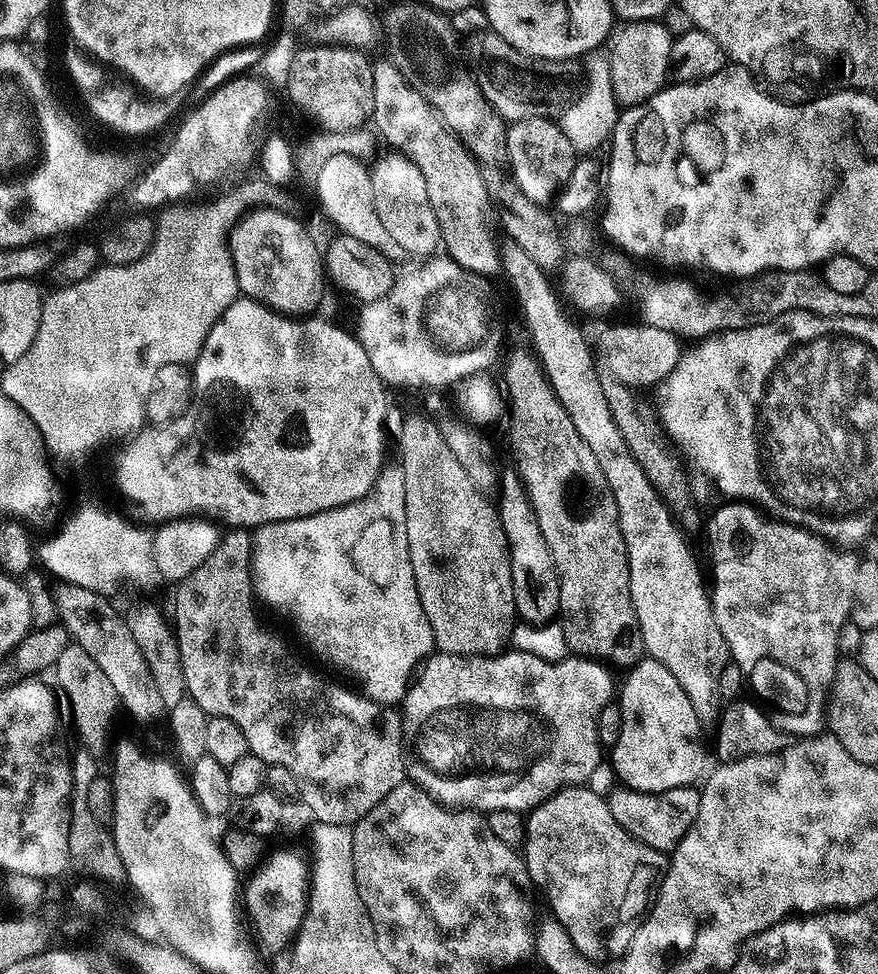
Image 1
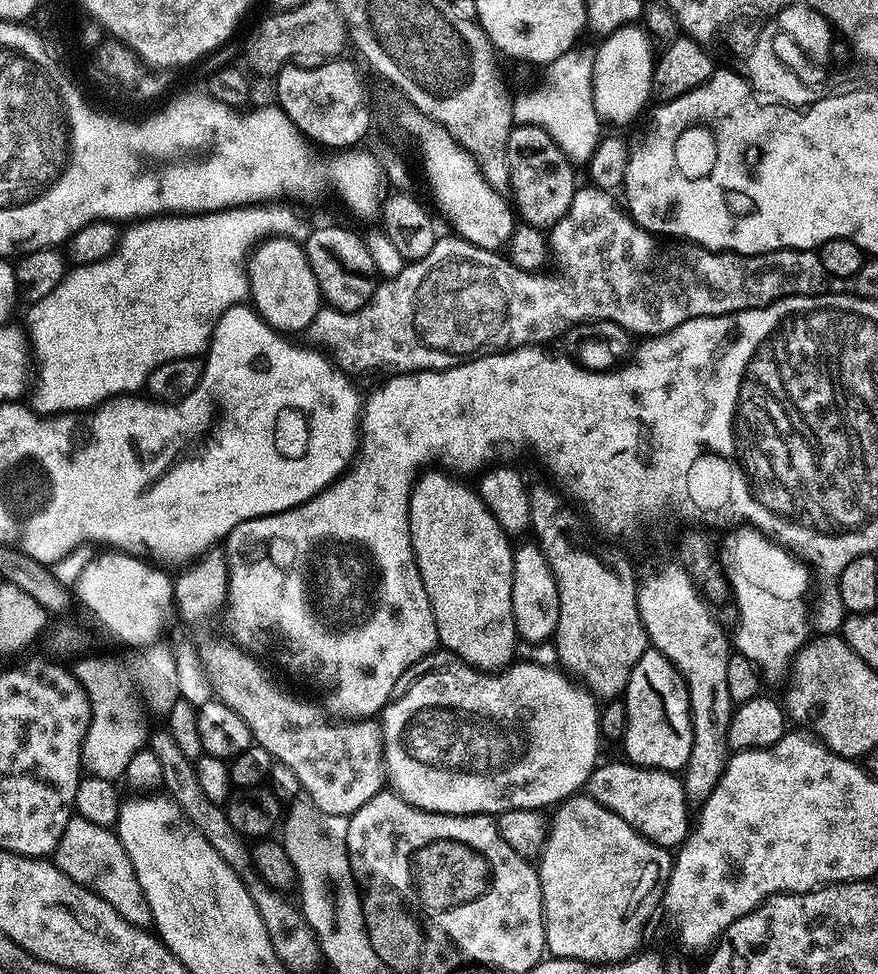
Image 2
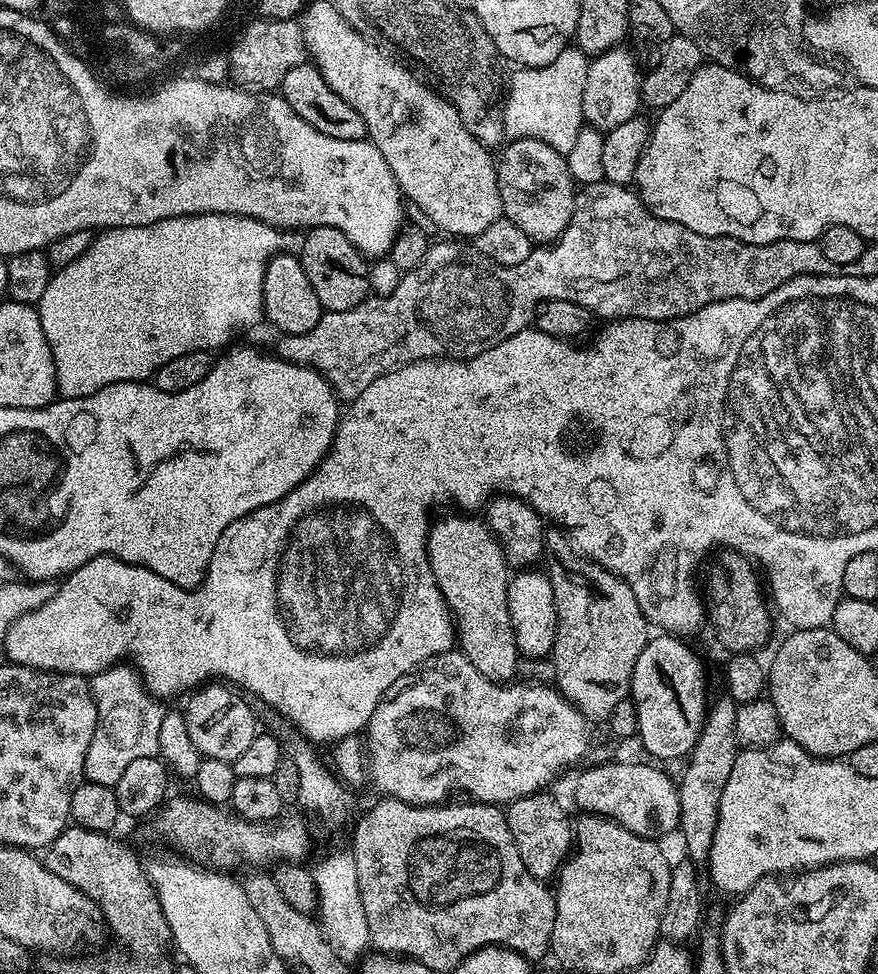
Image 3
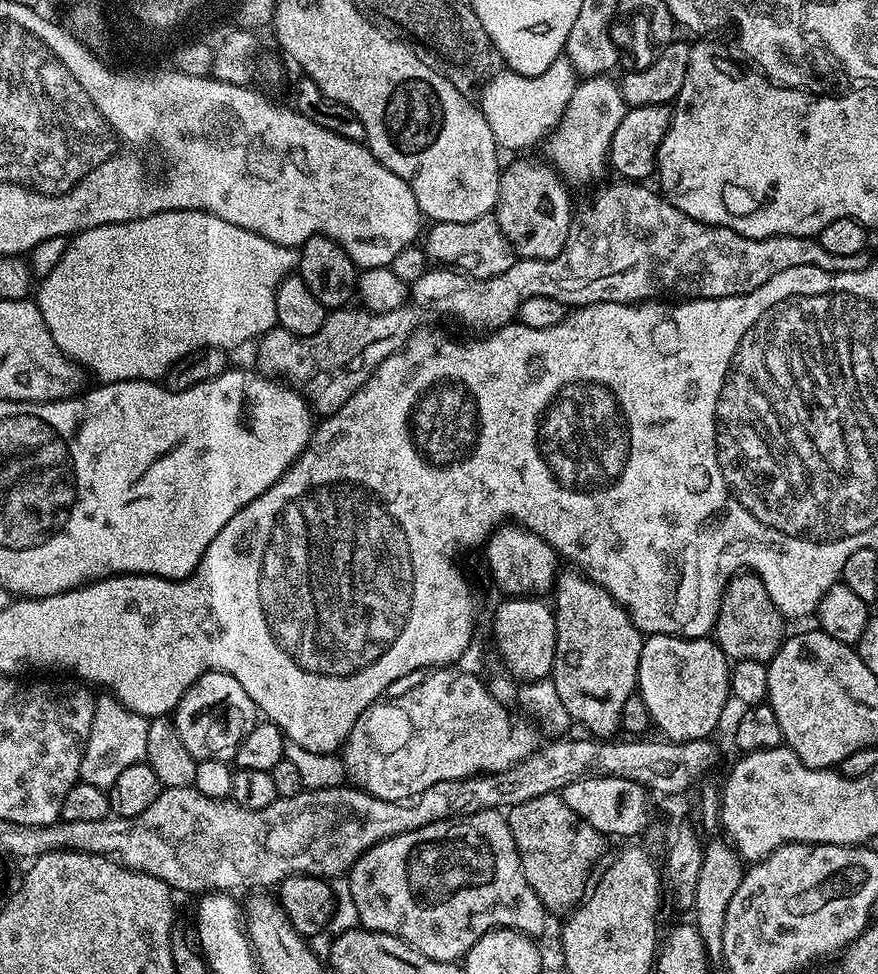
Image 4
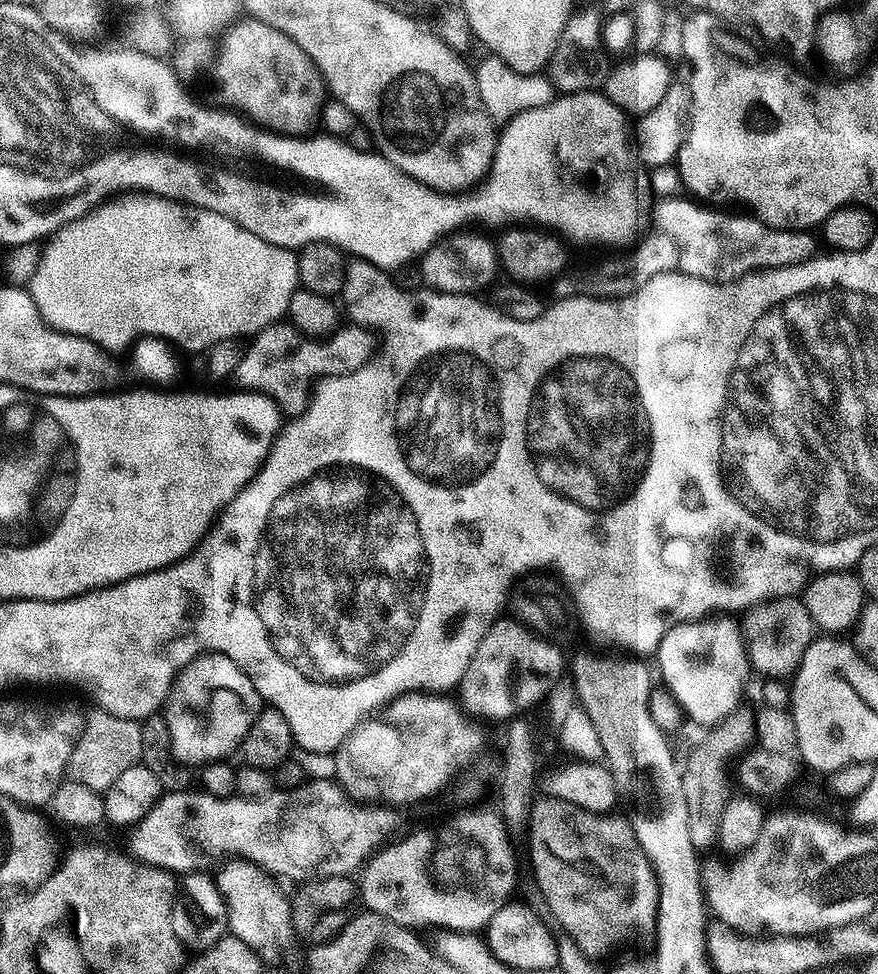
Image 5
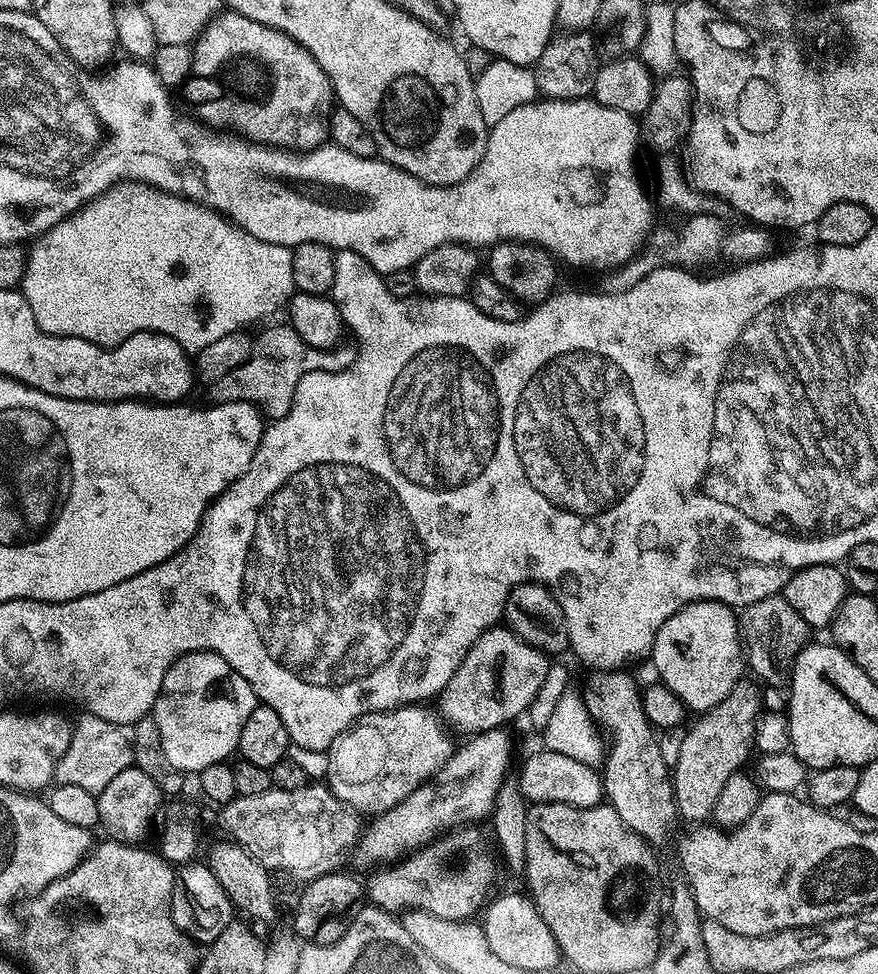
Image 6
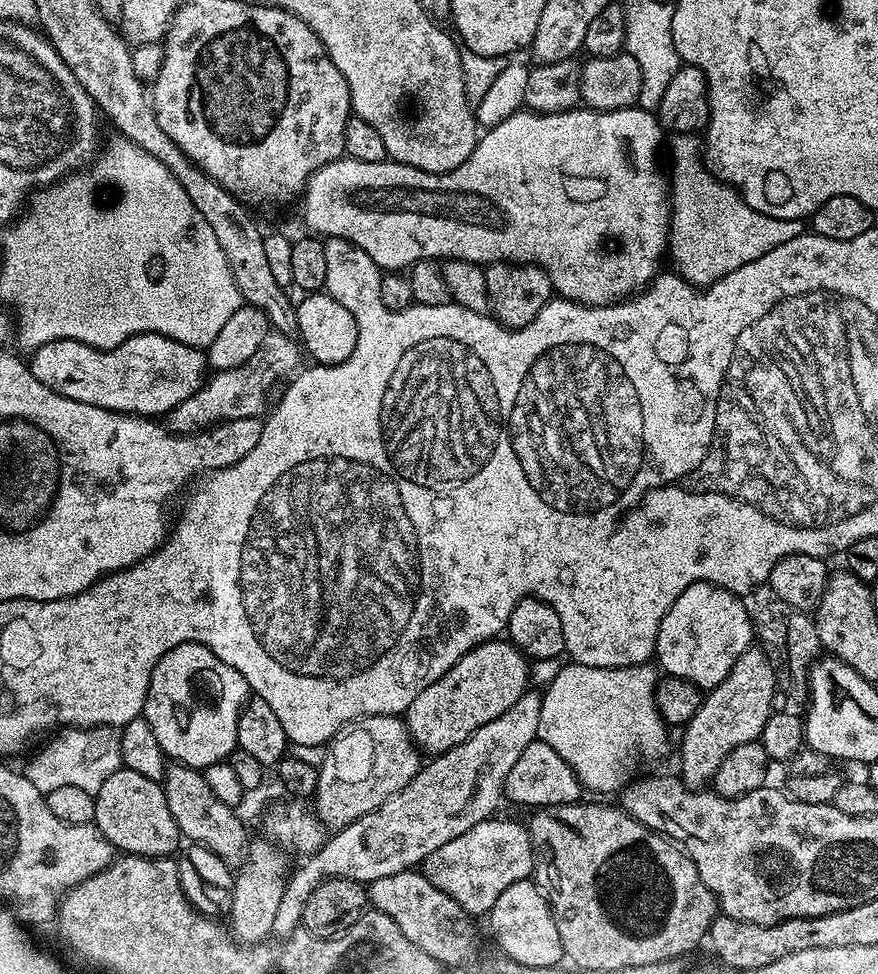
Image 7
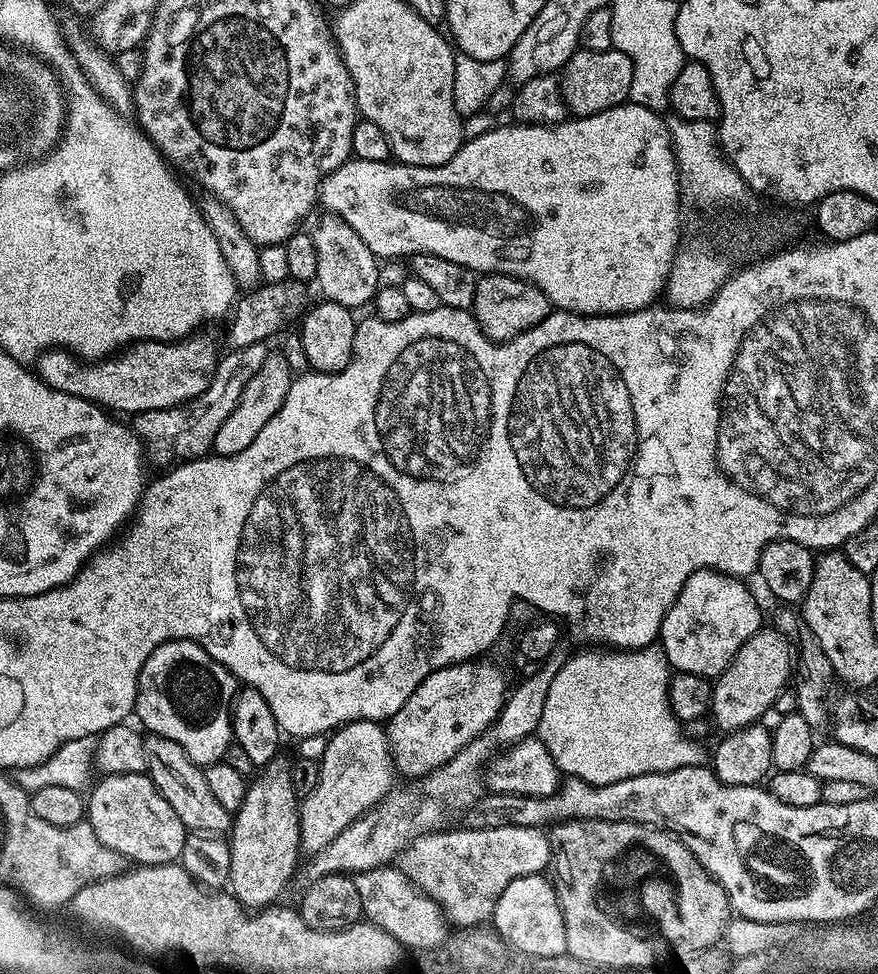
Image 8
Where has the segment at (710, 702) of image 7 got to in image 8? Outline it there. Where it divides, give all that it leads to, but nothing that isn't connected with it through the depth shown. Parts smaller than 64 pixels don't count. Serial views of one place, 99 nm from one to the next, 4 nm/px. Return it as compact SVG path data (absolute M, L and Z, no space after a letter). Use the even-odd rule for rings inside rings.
M768 626L761 627L749 638L748 641L738 650L738 654L734 654L734 658L730 662L730 666L726 666L726 670L715 677L712 686L712 707L710 709L711 719L716 719L716 724L720 728L724 728L725 733L731 733L736 729L751 725L761 718L760 715L764 711L771 709L775 705L778 694L782 694L784 689L789 687L790 677L794 672L794 648L788 645L788 640L780 632Z

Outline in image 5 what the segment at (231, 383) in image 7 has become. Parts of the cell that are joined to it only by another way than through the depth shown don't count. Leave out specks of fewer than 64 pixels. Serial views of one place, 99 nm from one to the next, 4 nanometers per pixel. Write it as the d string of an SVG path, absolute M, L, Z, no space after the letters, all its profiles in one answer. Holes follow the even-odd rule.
M277 322L257 332L251 337L249 344L252 345L243 349L236 367L235 383L240 383L237 385L241 389L261 392L264 396L272 397L272 401L285 417L295 418L307 412L317 382L335 376L349 376L354 370L361 368L367 360L371 360L378 351L378 336L373 329L365 328L363 324L344 322L335 332L323 338L305 338L300 335L298 329L292 327L291 323Z

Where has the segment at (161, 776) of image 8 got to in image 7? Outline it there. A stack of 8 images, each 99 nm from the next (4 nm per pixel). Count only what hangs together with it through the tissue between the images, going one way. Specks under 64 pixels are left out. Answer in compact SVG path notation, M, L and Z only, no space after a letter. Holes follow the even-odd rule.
M169 763L164 769L162 787L166 794L166 806L170 806L170 814L180 827L181 837L193 844L206 846L206 850L210 850L229 866L239 865L243 861L250 840L248 832L244 829L243 822L236 817L234 809L211 793L201 769Z

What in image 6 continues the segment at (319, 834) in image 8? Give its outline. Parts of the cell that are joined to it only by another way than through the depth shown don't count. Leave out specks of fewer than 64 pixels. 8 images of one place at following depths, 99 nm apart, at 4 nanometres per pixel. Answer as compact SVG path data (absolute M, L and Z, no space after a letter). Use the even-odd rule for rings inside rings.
M427 707L394 708L367 722L357 722L334 738L327 750L326 787L343 802L345 808L356 814L385 812L439 772L452 755L454 744L448 741L449 733L437 717L430 716L424 708Z

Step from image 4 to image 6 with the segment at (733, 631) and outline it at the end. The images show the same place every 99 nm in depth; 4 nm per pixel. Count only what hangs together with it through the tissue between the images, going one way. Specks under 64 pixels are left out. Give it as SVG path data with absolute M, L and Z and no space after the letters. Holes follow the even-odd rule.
M783 595L767 596L756 604L747 604L742 609L742 640L746 645L746 664L765 681L765 685L784 688L789 683L796 655L809 643L810 629L807 622L786 602Z

